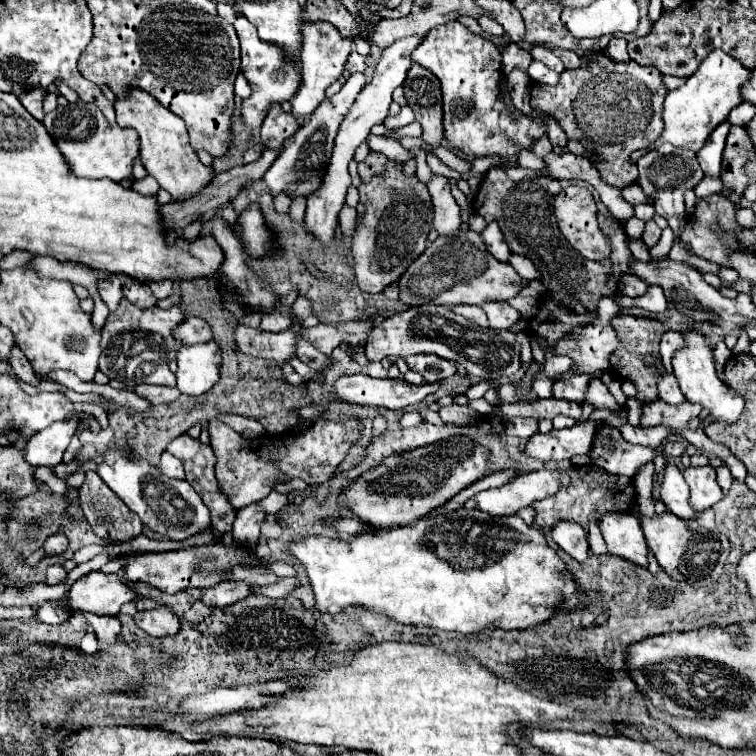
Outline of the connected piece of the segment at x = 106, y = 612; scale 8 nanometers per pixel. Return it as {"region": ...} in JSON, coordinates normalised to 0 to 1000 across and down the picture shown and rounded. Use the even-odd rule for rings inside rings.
{"region":[[[120,757],[107,762],[89,788],[89,802],[97,810],[118,810],[128,815],[155,815],[165,796],[179,794],[179,786],[163,772],[155,759]]]}

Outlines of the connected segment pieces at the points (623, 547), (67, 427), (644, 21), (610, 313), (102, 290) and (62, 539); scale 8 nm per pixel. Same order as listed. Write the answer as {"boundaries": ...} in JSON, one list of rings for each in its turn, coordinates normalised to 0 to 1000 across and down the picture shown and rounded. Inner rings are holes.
{"boundaries":[[[[832,677],[800,680],[792,698],[808,733],[827,738],[832,743],[840,743],[843,749],[853,749],[853,751],[858,749],[856,743],[858,725],[851,712],[845,685],[840,680],[832,680]]],[[[97,550],[91,558],[70,558],[65,566],[38,579],[33,590],[33,608],[46,619],[75,616],[102,569],[102,561],[104,561],[104,553]]],[[[848,8],[848,32],[845,32],[845,40],[840,42],[840,48],[856,48],[856,42],[861,42],[864,37],[864,29],[858,24],[858,8]]],[[[798,392],[795,394],[795,399],[792,399],[792,421],[808,423],[811,418],[819,418],[819,410],[821,410],[821,405],[816,402],[816,397],[811,392]]],[[[144,365],[139,370],[131,370],[131,389],[136,394],[136,399],[142,402],[144,413],[152,413],[160,394],[163,394],[163,384],[160,384],[160,373],[155,365]]],[[[70,706],[60,714],[57,720],[57,728],[60,728],[60,735],[70,735],[70,733],[83,733],[89,728],[89,709],[86,706]]]]}

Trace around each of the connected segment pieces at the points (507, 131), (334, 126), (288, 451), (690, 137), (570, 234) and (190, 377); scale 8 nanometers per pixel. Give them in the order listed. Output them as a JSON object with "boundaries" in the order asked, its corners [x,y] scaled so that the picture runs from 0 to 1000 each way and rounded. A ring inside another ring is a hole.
{"boundaries":[[[[594,29],[589,34],[573,37],[560,56],[544,71],[546,85],[557,85],[570,93],[583,114],[586,114],[586,146],[589,146],[589,177],[591,188],[607,196],[615,206],[642,206],[660,204],[673,212],[673,217],[684,217],[684,201],[697,196],[708,183],[718,177],[726,180],[731,193],[747,196],[750,180],[739,172],[734,156],[705,148],[705,153],[694,153],[684,148],[684,159],[679,159],[663,135],[660,106],[663,106],[663,71],[657,61],[642,53],[634,45],[626,45],[610,29]]],[[[478,95],[464,98],[464,103],[454,111],[454,116],[443,127],[438,127],[438,140],[430,146],[430,135],[425,135],[419,140],[419,146],[411,151],[411,156],[377,190],[369,209],[364,212],[364,220],[358,220],[348,233],[361,262],[369,259],[372,254],[377,254],[385,265],[390,265],[396,259],[409,262],[417,251],[422,251],[422,246],[427,243],[427,230],[438,214],[438,198],[443,193],[443,177],[448,175],[448,167],[451,167],[454,156],[459,153],[459,146],[464,146],[475,119],[480,119],[483,111],[485,111],[483,98],[478,98]]],[[[422,553],[401,574],[380,571],[369,577],[327,582],[311,569],[306,569],[300,561],[295,561],[292,556],[279,556],[276,577],[279,577],[279,593],[287,606],[284,630],[290,638],[290,648],[303,659],[306,669],[316,675],[321,669],[348,661],[361,648],[358,640],[366,635],[398,632],[409,643],[427,640],[438,632],[438,627],[443,627],[446,616],[459,603],[464,587],[475,579],[475,569],[478,569],[478,558],[472,556],[433,558]],[[361,608],[366,608],[372,627],[366,627]]],[[[943,66],[930,79],[925,93],[914,103],[909,103],[909,108],[901,116],[888,119],[882,124],[880,138],[877,138],[880,172],[866,185],[866,193],[877,190],[877,188],[888,188],[890,193],[901,193],[901,196],[925,201],[930,196],[930,190],[935,188],[935,183],[940,180],[940,175],[954,161],[962,159],[962,153],[970,143],[975,143],[983,135],[980,114],[991,106],[991,101],[993,101],[993,95],[988,90],[983,90],[978,79],[967,77],[956,66]]],[[[750,246],[745,249],[737,259],[734,259],[734,286],[739,294],[739,304],[745,307],[745,312],[750,315],[750,320],[769,333],[769,339],[779,341],[779,344],[800,344],[808,339],[808,317],[803,310],[798,310],[798,304],[790,296],[790,275],[787,275],[787,265],[782,259],[782,254],[771,246]]],[[[279,450],[271,455],[242,458],[234,463],[234,516],[253,526],[269,524],[290,503],[292,468]]]]}

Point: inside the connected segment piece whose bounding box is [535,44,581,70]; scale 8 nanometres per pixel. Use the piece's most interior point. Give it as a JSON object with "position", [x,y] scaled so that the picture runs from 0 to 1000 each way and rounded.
{"position":[754,78]}

